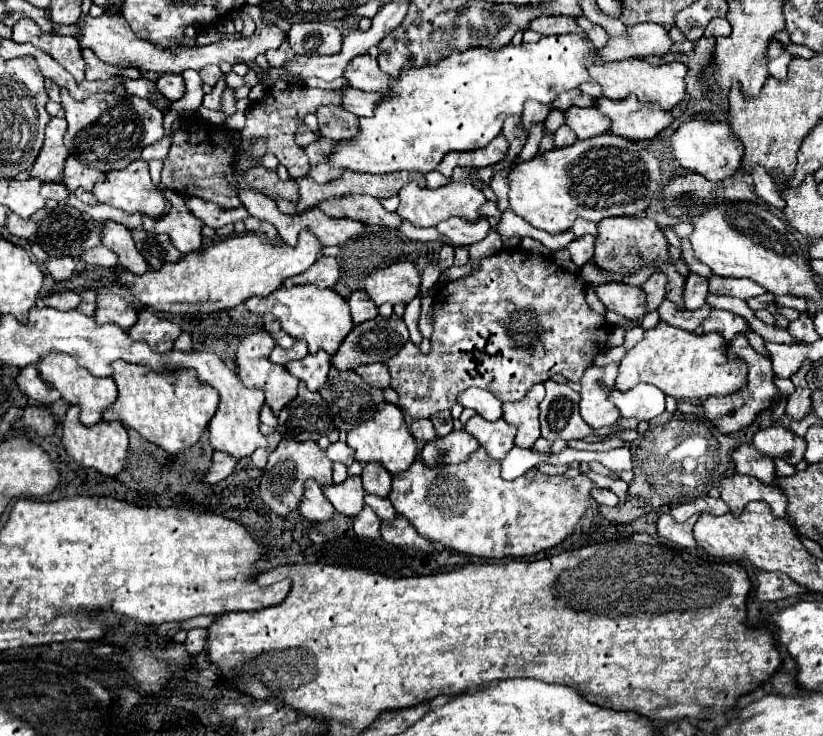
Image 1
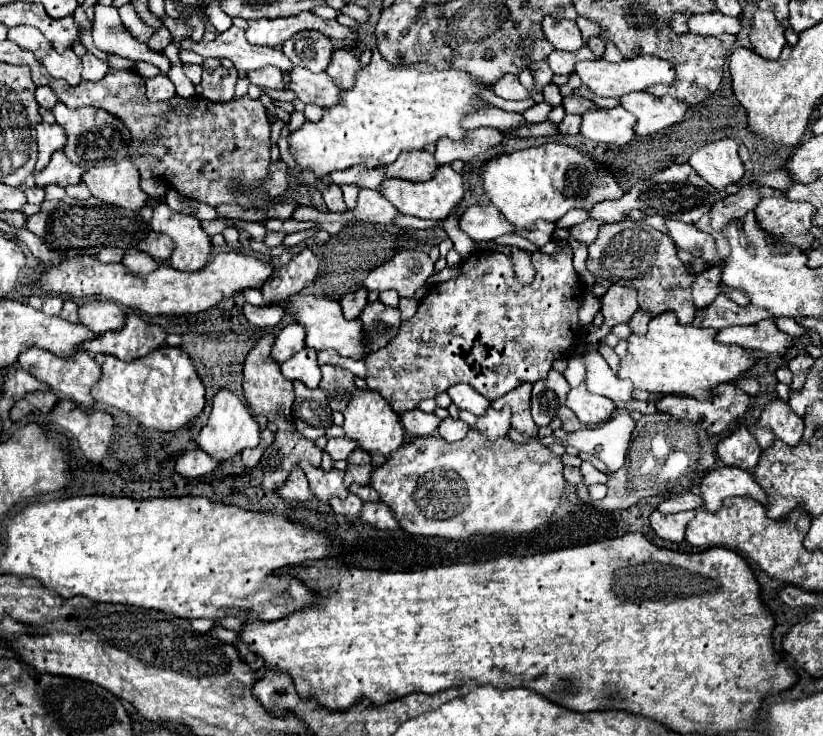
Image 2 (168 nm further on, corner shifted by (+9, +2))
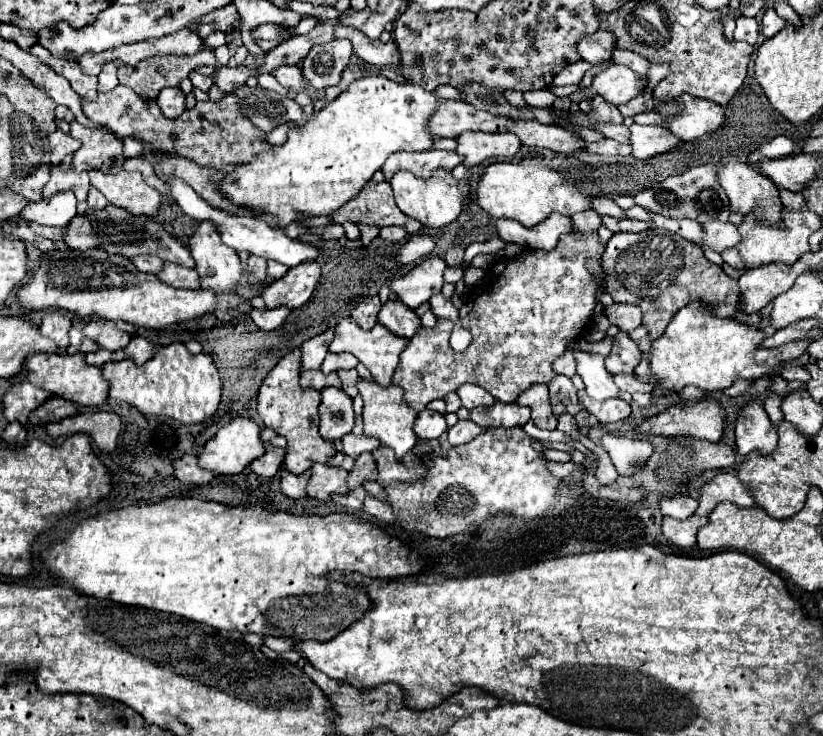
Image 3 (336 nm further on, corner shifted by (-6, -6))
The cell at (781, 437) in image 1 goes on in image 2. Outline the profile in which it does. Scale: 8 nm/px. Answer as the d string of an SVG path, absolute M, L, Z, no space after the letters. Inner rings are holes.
M774 399L772 403L768 403L764 407L758 423L768 425L774 431L774 435L790 447L798 445L802 439L802 433L804 433L804 419L796 417L796 413L792 413L788 401L782 401L782 399Z

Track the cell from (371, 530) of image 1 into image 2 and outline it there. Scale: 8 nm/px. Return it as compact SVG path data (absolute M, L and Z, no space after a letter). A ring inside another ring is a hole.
M348 493L346 499L338 499L338 497L332 497L330 499L330 505L336 513L340 515L346 515L346 517L358 517L360 515L360 509L362 509L362 501L360 497L356 497L354 493Z

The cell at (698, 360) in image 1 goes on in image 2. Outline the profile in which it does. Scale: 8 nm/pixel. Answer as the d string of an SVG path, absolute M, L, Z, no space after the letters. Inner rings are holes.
M670 311L654 317L648 323L648 333L646 335L630 335L628 337L628 355L620 361L618 377L632 381L636 389L648 391L648 393L662 393L662 395L688 395L696 399L708 399L710 391L720 385L720 383L732 383L740 379L748 369L754 367L756 355L744 347L728 347L716 341L718 329L708 329L708 327L696 327L696 325L680 325L676 321L676 315Z

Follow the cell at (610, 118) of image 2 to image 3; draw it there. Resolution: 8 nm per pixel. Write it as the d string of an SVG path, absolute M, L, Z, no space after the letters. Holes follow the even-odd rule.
M633 123L629 127L629 131L631 131L631 137L629 137L631 155L637 159L647 159L647 157L671 151L673 147L677 147L681 143L675 135L671 135L669 129L657 127L657 125Z

